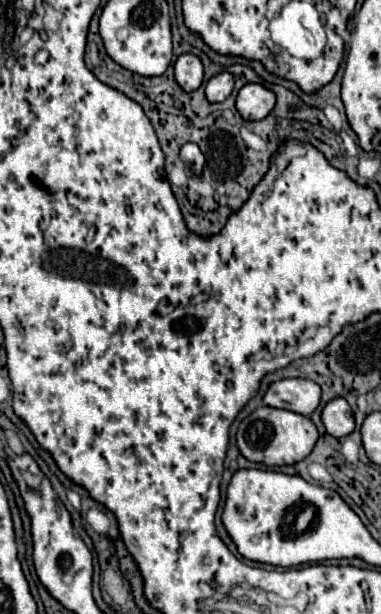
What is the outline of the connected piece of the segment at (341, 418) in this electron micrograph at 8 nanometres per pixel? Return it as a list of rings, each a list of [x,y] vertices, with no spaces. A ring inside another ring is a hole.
[[[334,398],[322,408],[322,422],[330,436],[342,438],[354,430],[354,416],[344,398]]]

